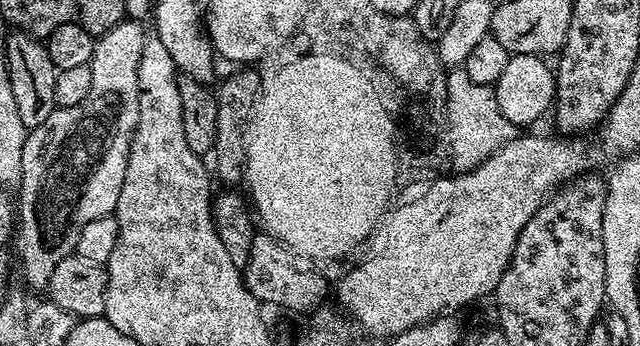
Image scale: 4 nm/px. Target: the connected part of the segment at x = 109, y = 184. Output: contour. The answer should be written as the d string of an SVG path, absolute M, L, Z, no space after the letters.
M125 19L113 31L109 31L103 37L98 38L95 43L95 54L91 57L91 70L93 71L93 87L81 103L73 103L73 107L57 107L41 127L30 130L24 143L24 151L21 158L21 175L17 195L19 195L19 207L17 206L17 237L19 233L19 265L23 268L23 277L27 280L27 285L31 289L46 290L49 279L53 275L53 267L60 257L69 257L75 252L75 244L79 238L81 227L85 223L93 223L93 219L110 217L114 214L117 199L121 193L121 183L125 177L125 167L127 166L127 151L129 148L129 133L133 122L139 118L139 80L137 71L141 61L141 51L145 40L144 26L140 22Z

